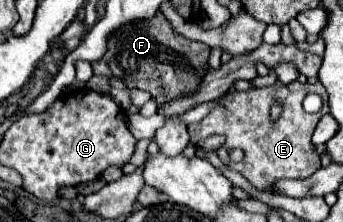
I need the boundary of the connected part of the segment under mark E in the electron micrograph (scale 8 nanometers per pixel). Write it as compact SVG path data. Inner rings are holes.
M291 82L291 84L273 84L267 88L257 88L249 92L235 92L223 96L223 106L211 110L201 122L189 124L189 142L199 144L201 136L213 136L223 134L225 144L219 146L215 152L221 158L221 162L241 172L243 176L258 190L271 192L271 186L280 179L305 179L321 168L319 156L313 156L311 152L311 134L321 120L323 114L327 114L327 92L321 82L317 82L317 94L323 96L323 108L317 114L307 114L301 106L303 98L313 90L311 84ZM273 104L279 104L283 108L281 116L271 122L269 110ZM229 148L243 148L245 158L239 164L233 164L227 156Z

